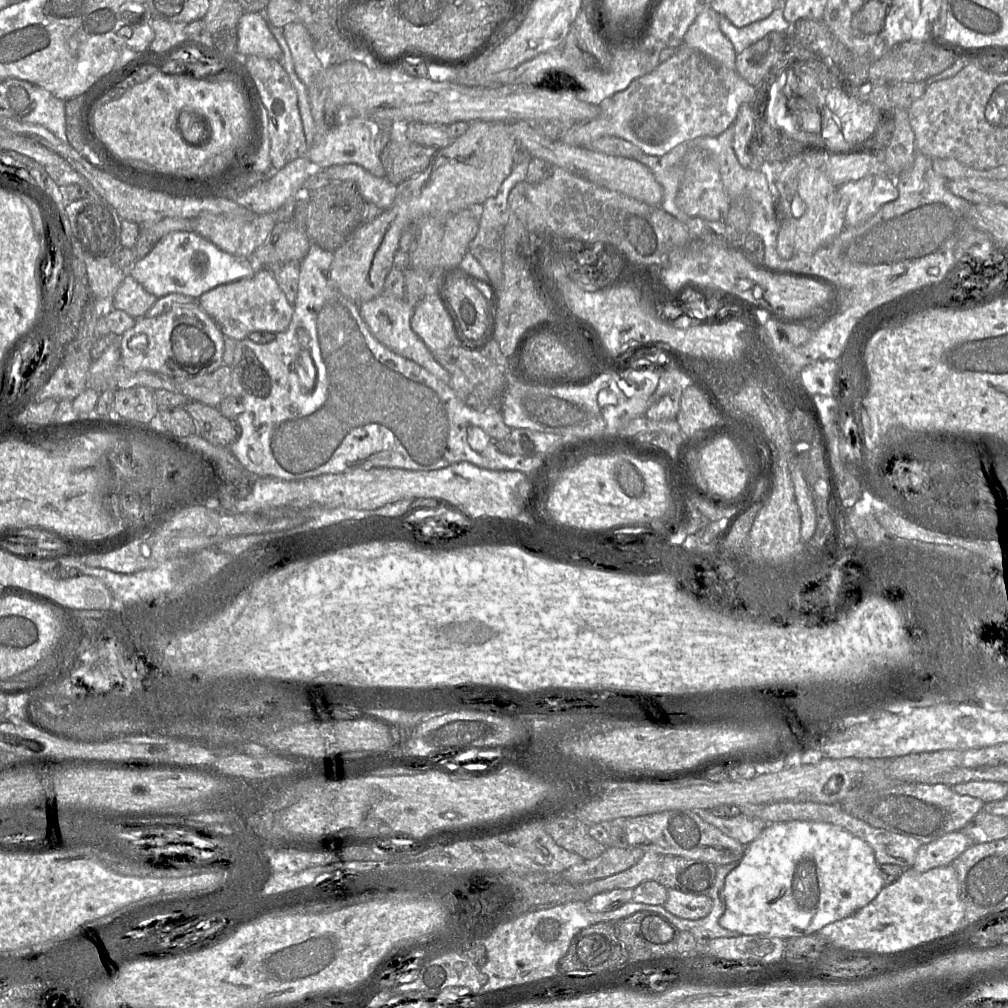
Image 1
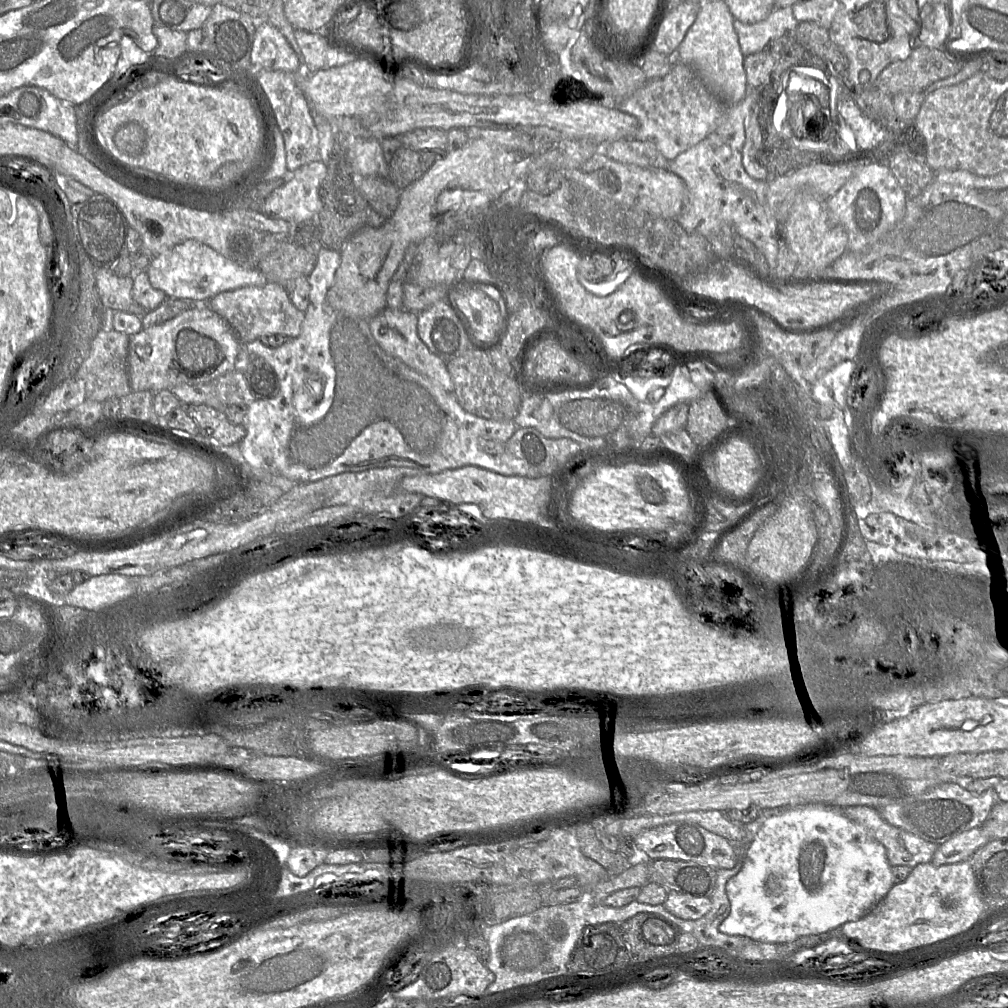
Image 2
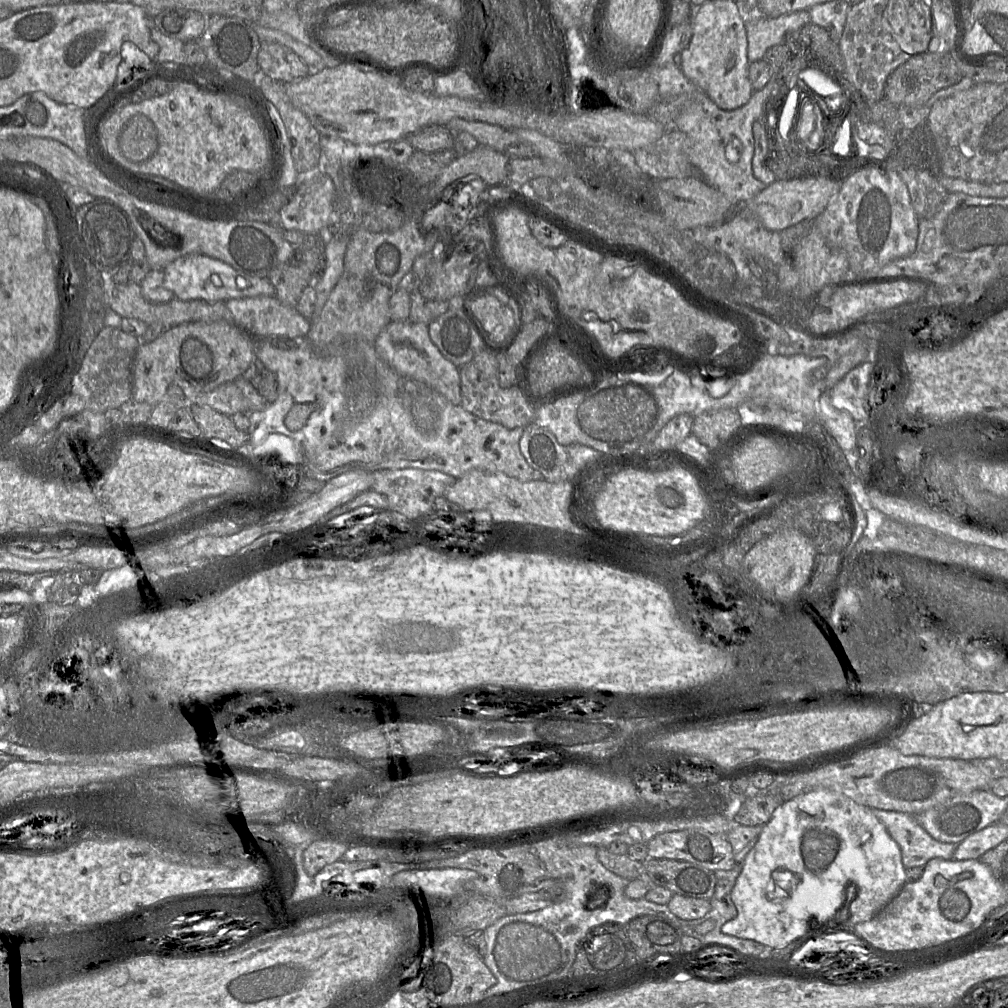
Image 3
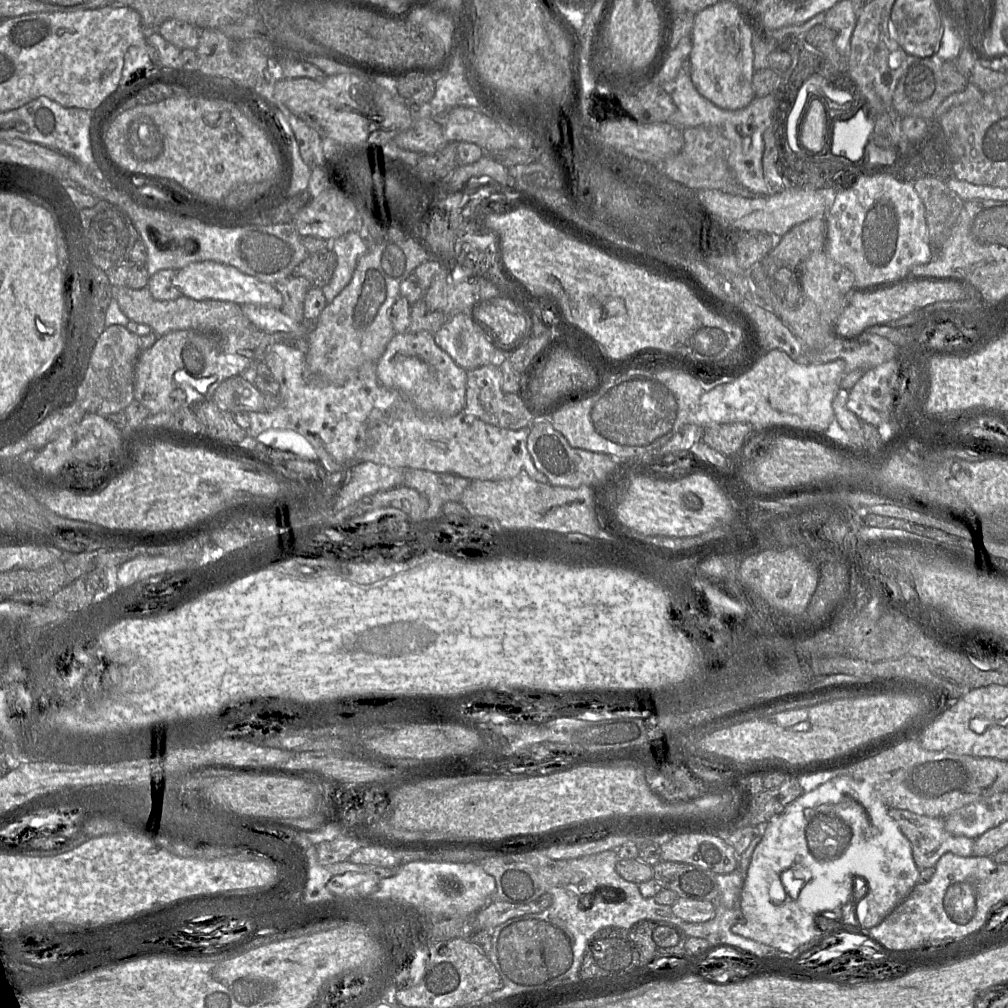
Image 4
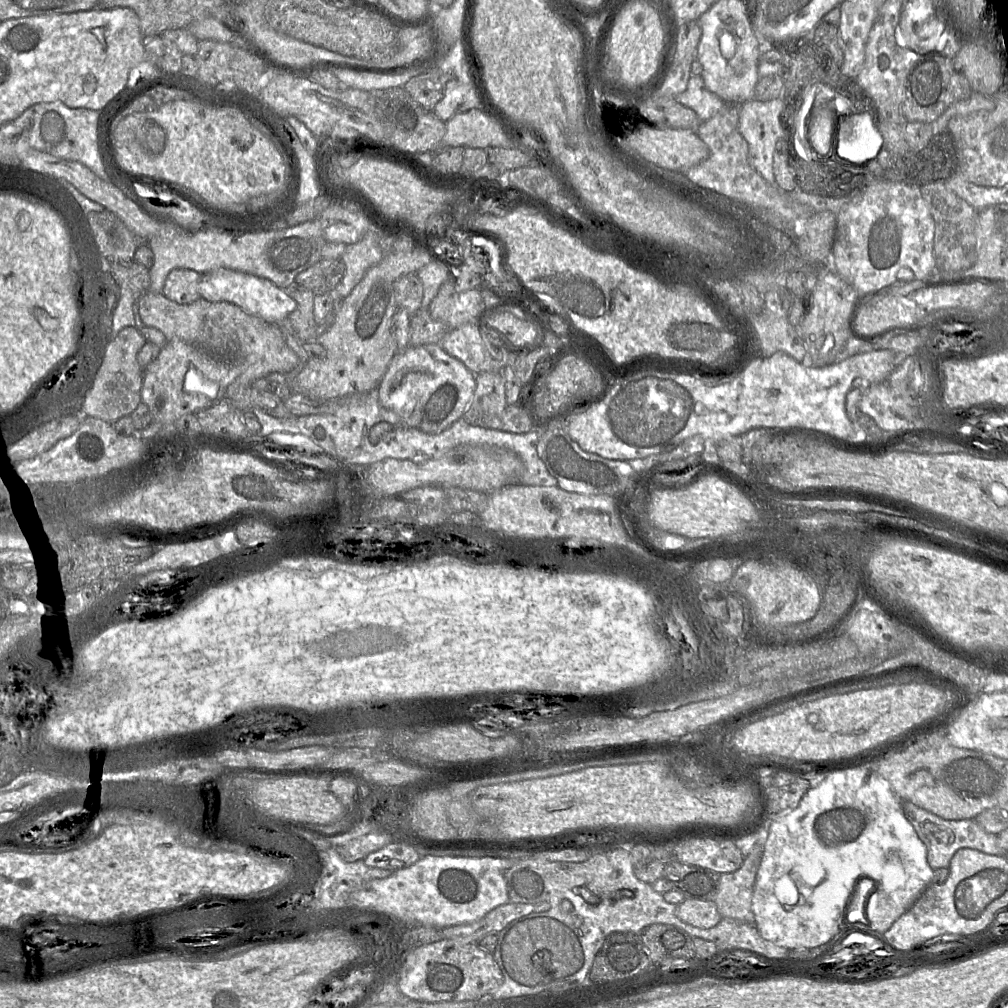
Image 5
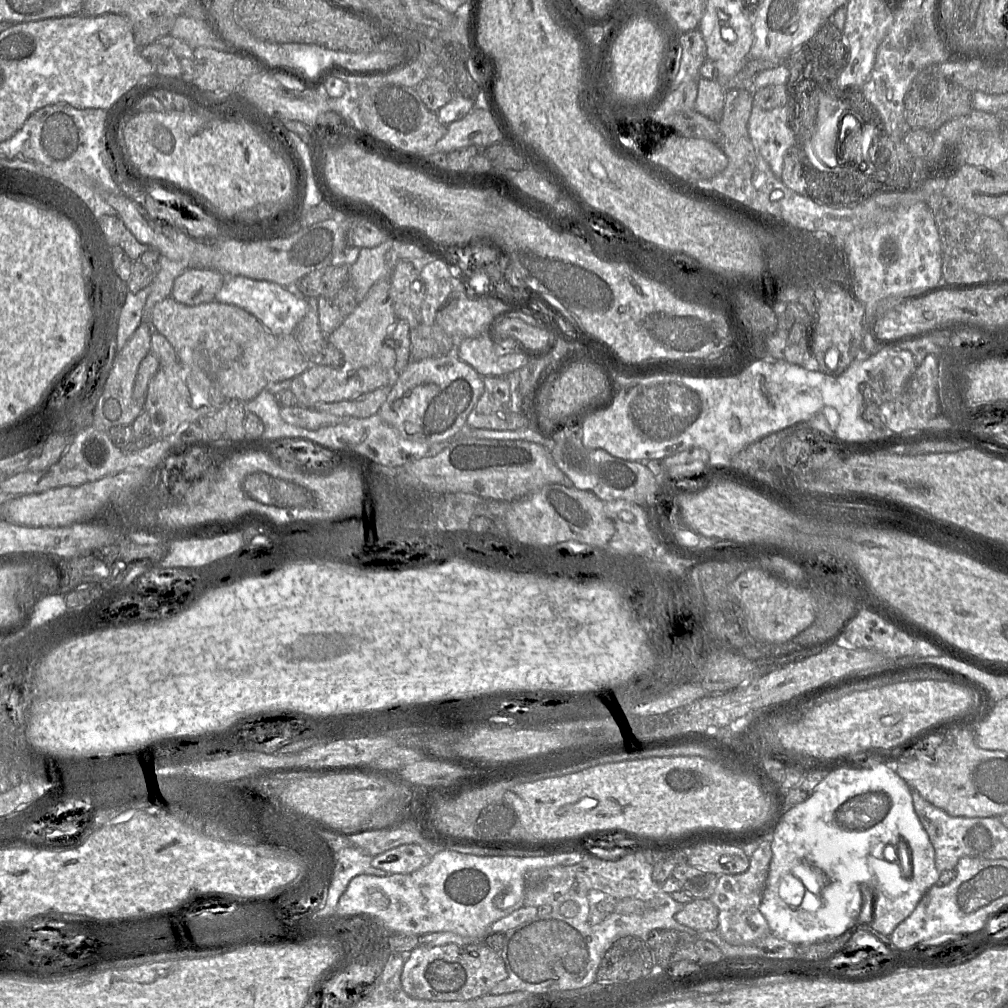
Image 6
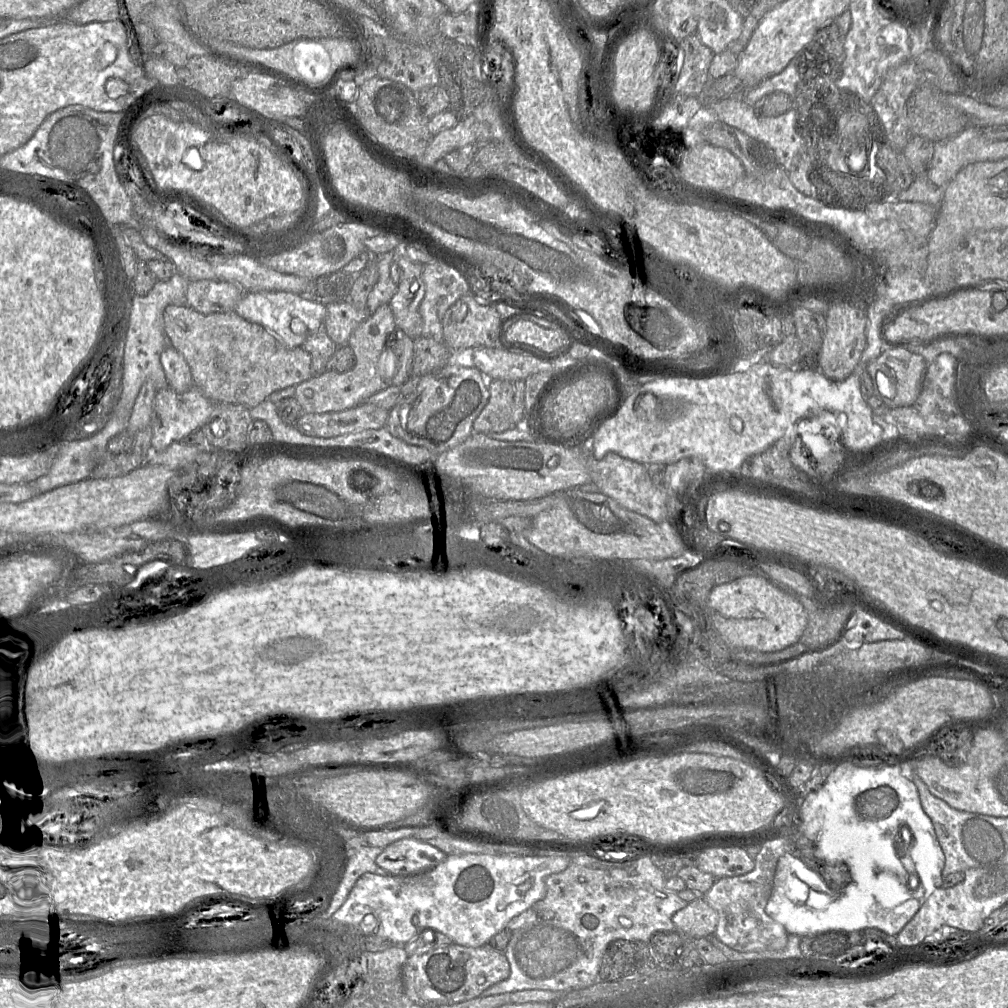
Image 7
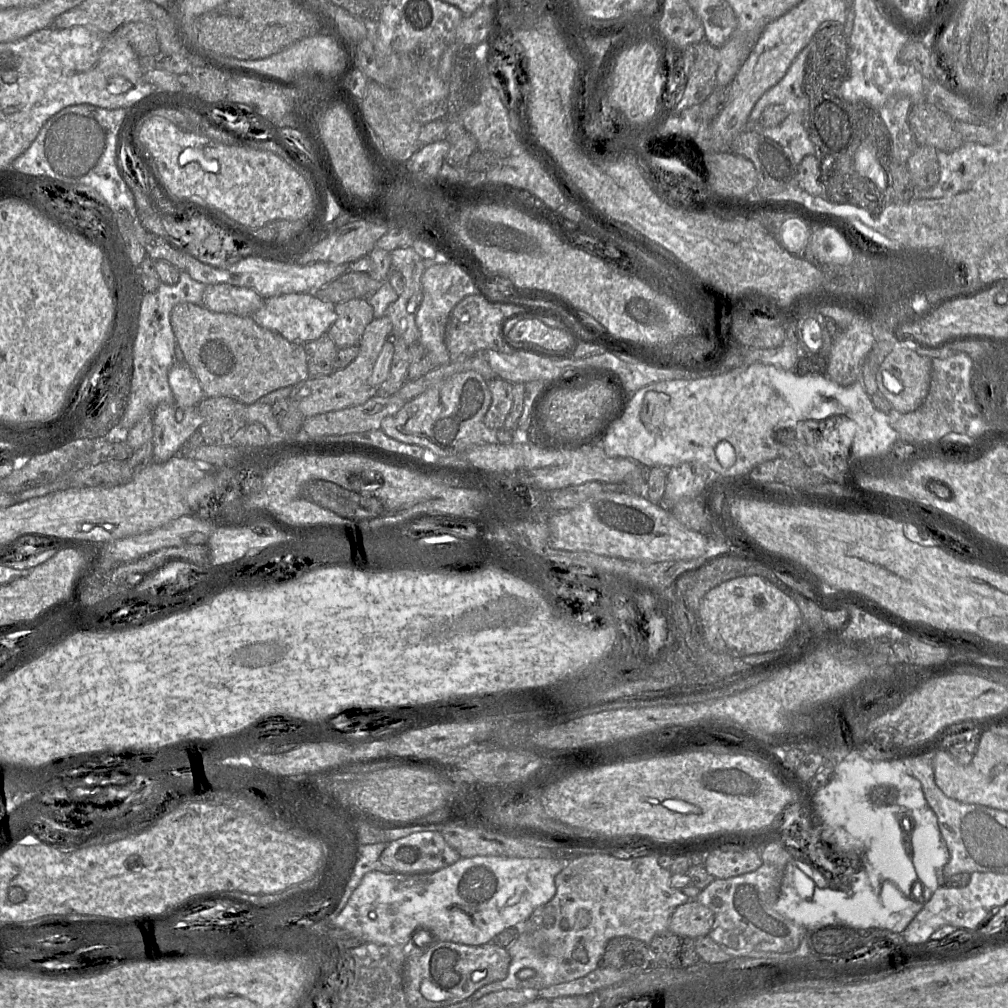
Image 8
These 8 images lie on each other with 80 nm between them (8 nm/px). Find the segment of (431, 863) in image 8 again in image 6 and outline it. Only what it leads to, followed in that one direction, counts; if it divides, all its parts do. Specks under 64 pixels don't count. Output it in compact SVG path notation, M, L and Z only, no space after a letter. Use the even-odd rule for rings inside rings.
M403 844L372 858L372 866L389 874L412 873L430 856L418 844Z

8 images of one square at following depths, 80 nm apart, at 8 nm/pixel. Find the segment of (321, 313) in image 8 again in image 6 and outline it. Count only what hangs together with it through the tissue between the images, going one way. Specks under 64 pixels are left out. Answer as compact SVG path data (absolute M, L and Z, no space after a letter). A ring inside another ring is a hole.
M225 275L225 281L214 301L235 305L245 310L276 334L293 334L308 308L307 298L302 297L300 293L296 284L284 287L271 281L255 280L240 275Z

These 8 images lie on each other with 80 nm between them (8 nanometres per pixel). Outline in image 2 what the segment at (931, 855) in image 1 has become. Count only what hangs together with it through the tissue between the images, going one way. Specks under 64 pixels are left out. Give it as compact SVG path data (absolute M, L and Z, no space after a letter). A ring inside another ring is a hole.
M981 827L962 832L939 845L931 863L941 866L969 860L979 848L990 840L989 835Z

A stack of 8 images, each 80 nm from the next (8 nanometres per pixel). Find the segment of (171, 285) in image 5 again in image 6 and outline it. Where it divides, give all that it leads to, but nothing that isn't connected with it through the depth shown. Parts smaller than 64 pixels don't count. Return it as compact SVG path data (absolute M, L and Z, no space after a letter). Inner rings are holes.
M188 268L175 279L170 296L187 306L212 302L224 281L225 275L216 269Z

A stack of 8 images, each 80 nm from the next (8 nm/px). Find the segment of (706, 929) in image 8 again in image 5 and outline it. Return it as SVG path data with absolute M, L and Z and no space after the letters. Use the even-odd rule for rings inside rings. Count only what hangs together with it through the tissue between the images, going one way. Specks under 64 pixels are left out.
M686 898L677 905L676 916L685 923L704 929L716 926L722 918L714 901L695 898Z

